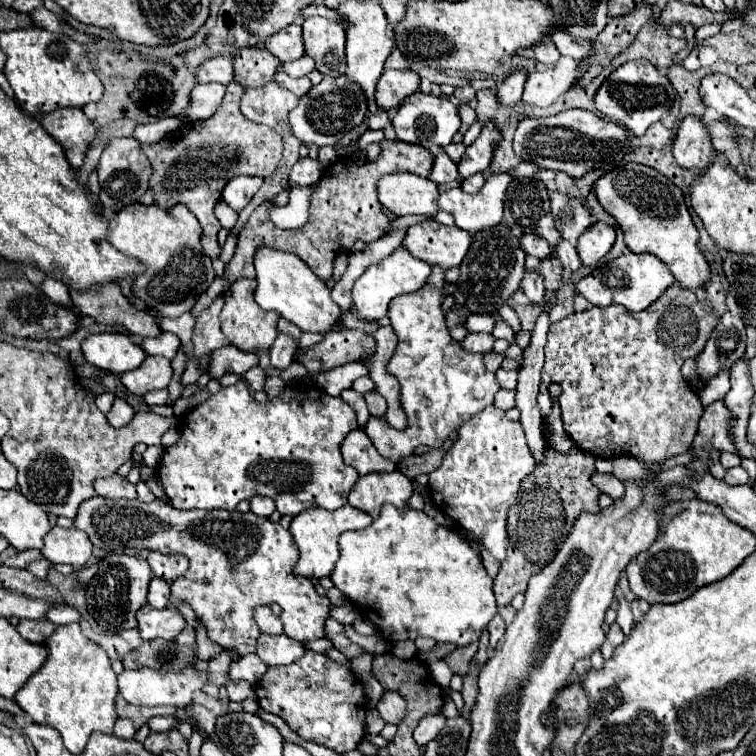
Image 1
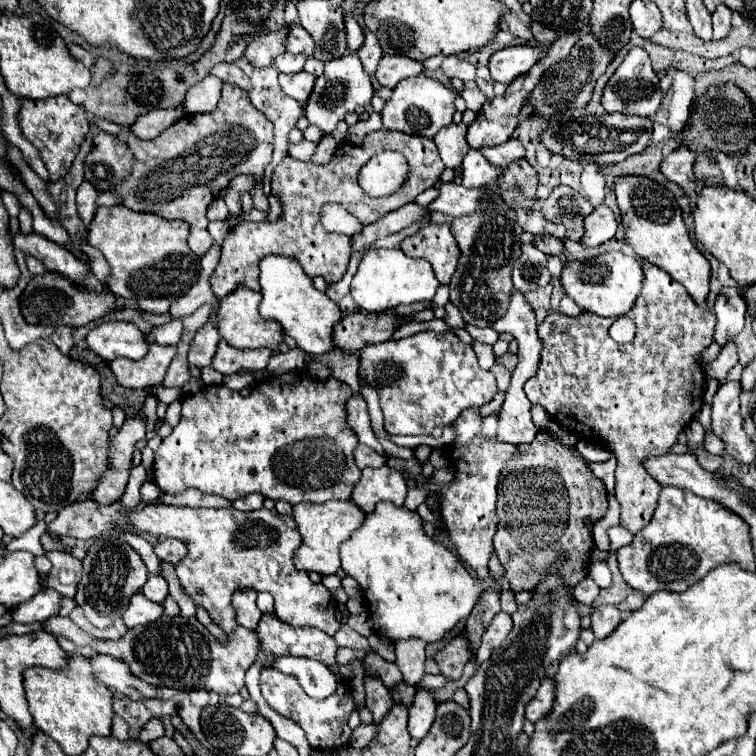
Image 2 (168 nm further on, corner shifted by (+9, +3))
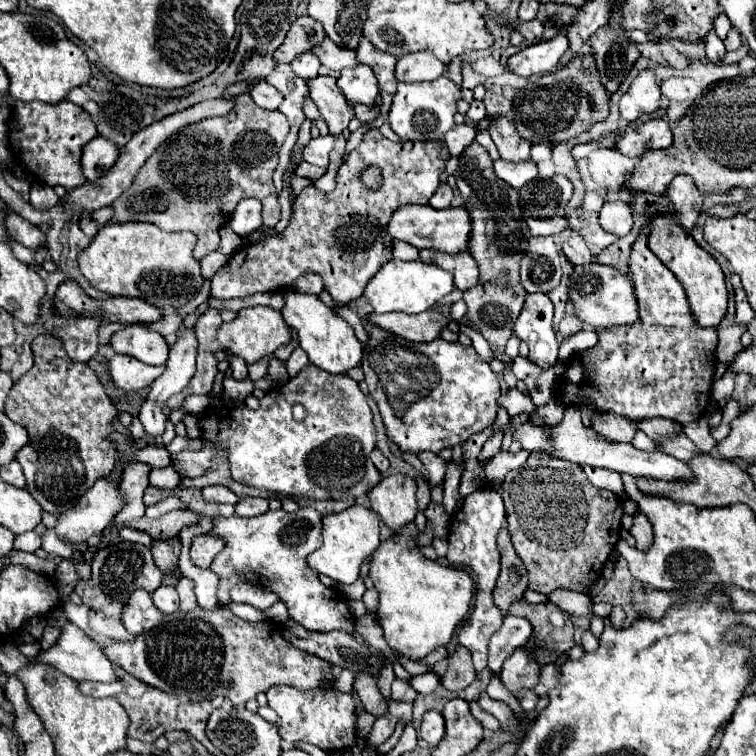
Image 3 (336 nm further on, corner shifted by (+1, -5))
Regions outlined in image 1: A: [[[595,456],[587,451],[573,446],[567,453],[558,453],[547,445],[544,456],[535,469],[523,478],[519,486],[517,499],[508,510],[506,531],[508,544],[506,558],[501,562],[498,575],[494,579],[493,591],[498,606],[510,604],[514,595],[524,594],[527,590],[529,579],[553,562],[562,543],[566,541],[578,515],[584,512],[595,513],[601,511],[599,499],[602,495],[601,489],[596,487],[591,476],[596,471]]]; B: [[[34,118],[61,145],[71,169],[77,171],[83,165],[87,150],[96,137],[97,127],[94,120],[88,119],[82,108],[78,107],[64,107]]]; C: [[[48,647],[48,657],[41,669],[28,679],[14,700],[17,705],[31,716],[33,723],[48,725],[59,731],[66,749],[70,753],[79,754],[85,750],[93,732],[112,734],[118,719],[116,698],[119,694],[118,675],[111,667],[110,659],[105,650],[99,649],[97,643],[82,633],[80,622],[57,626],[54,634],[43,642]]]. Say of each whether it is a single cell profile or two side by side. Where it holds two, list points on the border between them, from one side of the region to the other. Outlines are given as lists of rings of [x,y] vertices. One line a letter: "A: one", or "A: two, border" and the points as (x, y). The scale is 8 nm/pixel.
A: one
B: one
C: one

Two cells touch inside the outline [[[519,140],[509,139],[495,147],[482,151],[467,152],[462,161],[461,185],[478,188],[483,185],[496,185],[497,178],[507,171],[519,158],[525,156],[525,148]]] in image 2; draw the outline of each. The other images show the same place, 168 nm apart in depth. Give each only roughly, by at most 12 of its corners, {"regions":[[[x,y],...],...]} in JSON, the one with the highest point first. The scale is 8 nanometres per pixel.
{"regions":[[[519,140],[482,149],[492,167],[507,171],[525,156]],[[482,151],[467,152],[461,185],[496,185],[503,171],[492,167]]]}

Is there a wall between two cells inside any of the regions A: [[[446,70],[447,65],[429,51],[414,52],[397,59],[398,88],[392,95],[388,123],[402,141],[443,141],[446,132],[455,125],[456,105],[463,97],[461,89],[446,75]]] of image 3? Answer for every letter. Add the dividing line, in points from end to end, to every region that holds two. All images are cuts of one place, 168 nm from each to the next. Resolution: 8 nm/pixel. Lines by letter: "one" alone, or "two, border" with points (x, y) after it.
A: two, border (445, 75), (440, 75), (431, 80), (398, 82)

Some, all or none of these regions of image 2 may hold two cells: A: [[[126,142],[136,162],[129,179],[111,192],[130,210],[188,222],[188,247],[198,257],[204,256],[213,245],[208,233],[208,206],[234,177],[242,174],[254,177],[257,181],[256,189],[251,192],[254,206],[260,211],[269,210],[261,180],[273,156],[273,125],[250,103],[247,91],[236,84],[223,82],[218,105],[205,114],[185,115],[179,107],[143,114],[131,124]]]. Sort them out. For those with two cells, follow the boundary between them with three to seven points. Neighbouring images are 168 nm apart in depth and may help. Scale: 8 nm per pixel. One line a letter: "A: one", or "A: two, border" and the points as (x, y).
A: two, border (185, 115), (182, 115), (151, 139), (142, 139), (131, 133)

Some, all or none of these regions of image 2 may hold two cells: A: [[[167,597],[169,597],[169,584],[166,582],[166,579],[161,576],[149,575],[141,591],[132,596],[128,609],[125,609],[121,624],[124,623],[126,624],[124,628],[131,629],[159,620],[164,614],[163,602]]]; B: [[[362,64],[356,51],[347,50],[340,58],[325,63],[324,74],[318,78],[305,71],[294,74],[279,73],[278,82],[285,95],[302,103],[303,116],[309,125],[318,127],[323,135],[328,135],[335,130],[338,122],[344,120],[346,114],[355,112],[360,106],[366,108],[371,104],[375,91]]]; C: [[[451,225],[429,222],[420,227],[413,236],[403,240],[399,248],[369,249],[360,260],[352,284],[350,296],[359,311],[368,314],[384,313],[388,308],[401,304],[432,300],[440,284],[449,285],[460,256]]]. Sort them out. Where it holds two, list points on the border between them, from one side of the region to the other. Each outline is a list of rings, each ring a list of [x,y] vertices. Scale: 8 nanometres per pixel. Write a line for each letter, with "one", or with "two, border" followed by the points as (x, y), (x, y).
A: two, border (141, 590), (146, 597), (162, 604)
B: two, border (316, 78), (311, 91), (303, 104)
C: two, border (399, 248), (408, 256), (425, 259), (431, 265), (435, 278), (440, 283)

